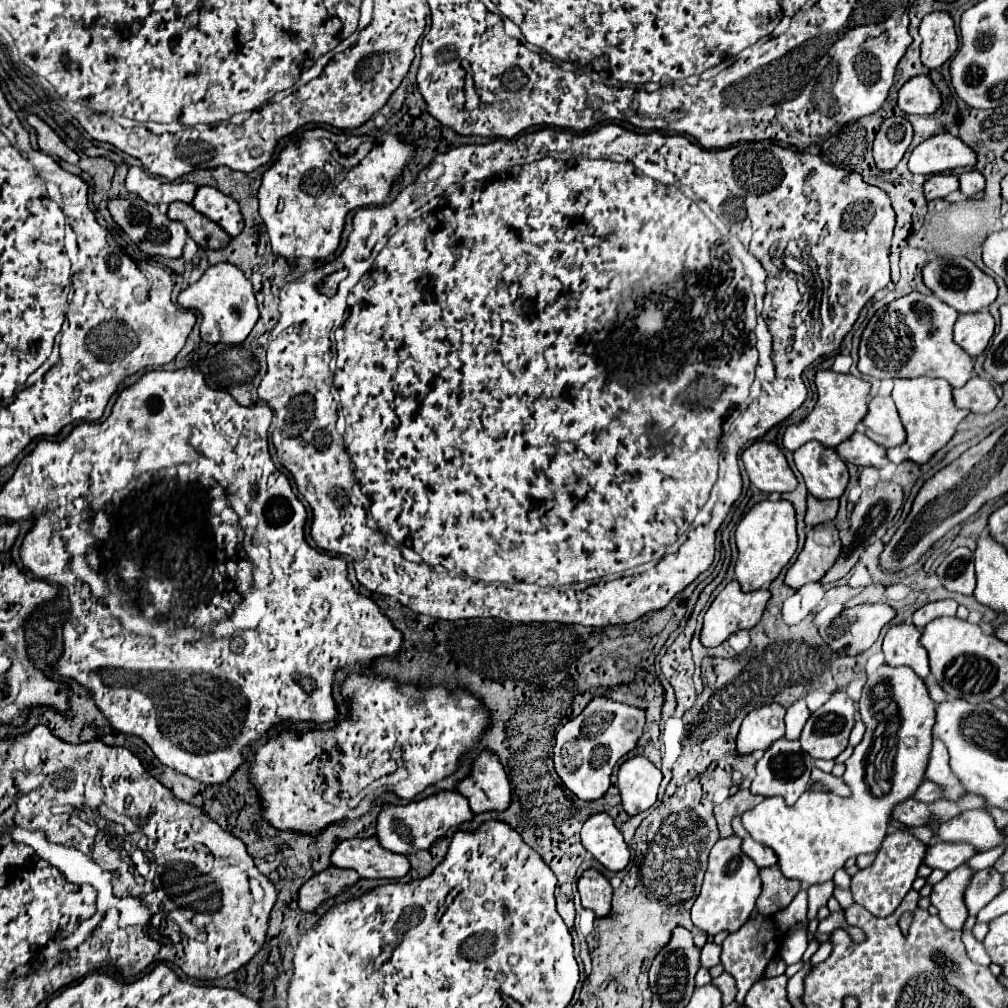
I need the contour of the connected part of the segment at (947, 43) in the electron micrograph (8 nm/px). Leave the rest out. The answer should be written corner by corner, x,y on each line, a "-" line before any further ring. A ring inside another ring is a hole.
931,12
923,18
919,26
921,42
921,62
929,70
939,70
959,46
955,24
947,12

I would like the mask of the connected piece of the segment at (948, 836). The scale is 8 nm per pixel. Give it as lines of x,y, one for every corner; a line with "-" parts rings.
965,810
939,826
939,840
945,842
971,842
981,852
999,846
1005,836
1001,836
993,818
983,810

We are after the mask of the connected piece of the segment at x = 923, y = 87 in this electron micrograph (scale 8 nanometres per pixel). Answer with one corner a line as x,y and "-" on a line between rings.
915,76
899,90
899,108
905,114
933,114
941,108
941,94
929,76

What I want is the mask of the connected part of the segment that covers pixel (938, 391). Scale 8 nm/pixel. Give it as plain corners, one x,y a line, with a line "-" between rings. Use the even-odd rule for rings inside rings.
897,378
893,388
893,402
907,430
907,440
901,446
887,450
887,456
893,464
901,464
905,460
915,464
929,462
931,456
953,438
957,424
969,414
969,410
959,410
955,406
949,382
939,378

